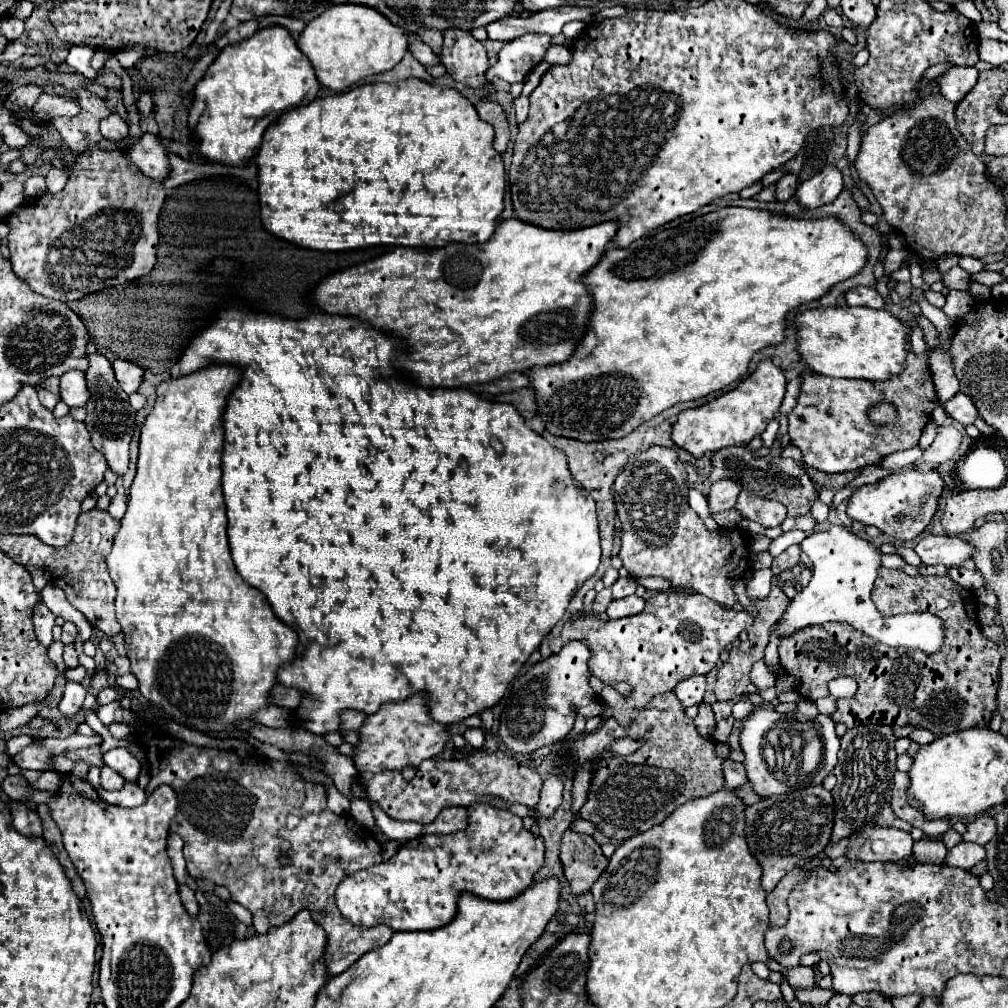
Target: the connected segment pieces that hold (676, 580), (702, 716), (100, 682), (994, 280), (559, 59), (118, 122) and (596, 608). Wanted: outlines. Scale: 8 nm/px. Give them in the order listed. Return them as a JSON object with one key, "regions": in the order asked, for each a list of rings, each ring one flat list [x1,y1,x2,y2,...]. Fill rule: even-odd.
{"regions":[[[651,446,643,450,631,466,627,464,619,472,613,490,617,516,623,524,619,558,629,570,631,578,661,576,667,578,675,588,701,592,707,598,729,608,735,604,737,598,731,588,731,580,741,578,749,568,749,534,741,534,741,530,719,530,711,534,705,528,703,520,687,504,687,472,683,470,683,462,679,460,677,450,665,446]],[[707,704,699,706,699,714,695,718,695,726,697,726,697,730,701,730,703,736,711,736,713,734,713,730,715,730,715,714,713,714,711,706,707,706]],[[99,670,99,672,93,676,93,680,91,680,91,688,89,688,89,692,91,692,91,694,97,694,99,690,103,690,103,688,107,688,107,686,109,686,107,670]],[[983,270,983,272,973,274,971,280,977,280,977,282,981,282,981,284,985,284,985,286,995,286,995,284,1007,282,1007,276,1003,276,1001,272,987,272,987,270]],[[551,44,549,50,543,56,543,62,547,62,547,64,567,64,569,62,569,48,559,46,559,44]],[[111,114,109,118,101,120,101,136,111,142,123,142,129,138,129,126,121,116]],[[603,588,601,592,597,592,597,596,595,596,595,600,593,600,593,612,595,614,603,614,605,610,607,610,607,606,609,606,609,602,613,600,613,594,611,594,611,590,609,588]]]}

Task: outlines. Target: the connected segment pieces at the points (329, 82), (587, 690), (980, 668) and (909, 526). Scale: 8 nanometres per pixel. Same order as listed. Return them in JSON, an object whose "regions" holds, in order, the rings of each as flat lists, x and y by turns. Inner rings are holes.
{"regions":[[[337,4,305,26,299,36,299,48,311,60,319,82,341,92,367,76,395,68,409,50,409,36,375,8,365,8,363,4]],[[581,640,567,642,559,654,551,654,543,662,533,664,513,680,505,708,499,720,499,738,513,754,529,754,541,746,563,742,573,730,577,710,593,704,599,696,589,684,591,650]],[[881,568,877,576,877,584,873,588,873,602,877,610,885,616,903,614,903,612,939,612,939,618,947,622,947,652,939,652,927,656,923,652,909,652,903,648,889,648,873,638,849,628,849,624,821,624,821,626,807,626,791,636,785,636,779,642,779,662,785,674,793,676,793,688,807,700,817,700,821,696,829,696,827,682,839,676,851,676,857,682,857,694,853,698,839,698,837,710,831,714,835,724,843,724,847,728,867,726,867,724,893,724,893,726,915,726,927,728,937,736,945,736,951,732,967,730,973,726,987,726,993,710,997,706,997,688,999,688,999,664,1001,656,997,644,983,636,981,626,977,622,977,598,973,592,953,584,949,576,917,576,909,578,903,570,887,570],[917,666,917,674,911,668]],[[919,468,899,470,875,484,859,486,847,502,847,516,851,520,859,520,865,526,873,524,891,538,909,542,921,536,921,532,933,520,941,492,943,492,943,476,937,470,929,472,921,472]]]}

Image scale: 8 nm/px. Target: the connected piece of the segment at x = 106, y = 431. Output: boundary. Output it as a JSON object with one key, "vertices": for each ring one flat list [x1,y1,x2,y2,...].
{"vertices":[[95,352,89,356,89,370,85,374,87,374,89,392,91,392,91,398,87,404,87,418,85,418,85,424,91,434,91,444,107,458,109,468,117,476,125,476,129,468,129,442,131,442,133,426,135,426,135,410,131,408,127,394,121,392,113,376,111,362,103,354]]}

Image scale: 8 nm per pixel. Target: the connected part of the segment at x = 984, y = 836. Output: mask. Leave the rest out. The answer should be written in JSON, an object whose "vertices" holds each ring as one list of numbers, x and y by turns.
{"vertices":[[983,814,983,816,977,816,975,820,971,820,967,824,967,832,963,834,963,840,965,842,977,842,977,844,987,844,997,832,997,824,993,820,993,816,989,814]]}

